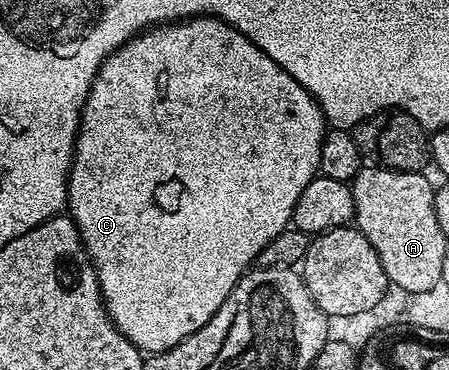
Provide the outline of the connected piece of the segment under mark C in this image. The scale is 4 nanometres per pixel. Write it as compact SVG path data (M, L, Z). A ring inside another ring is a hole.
M195 16L145 29L102 61L82 107L82 121L78 124L78 137L74 143L74 161L70 164L70 177L66 183L66 208L96 270L109 320L128 342L138 347L139 352L163 352L184 342L188 334L196 334L196 330L224 306L224 298L232 294L236 282L257 261L264 246L293 221L296 198L300 198L304 186L319 175L320 146L327 131L322 107L314 101L312 94L308 94L288 70L272 62L260 46L216 16Z

